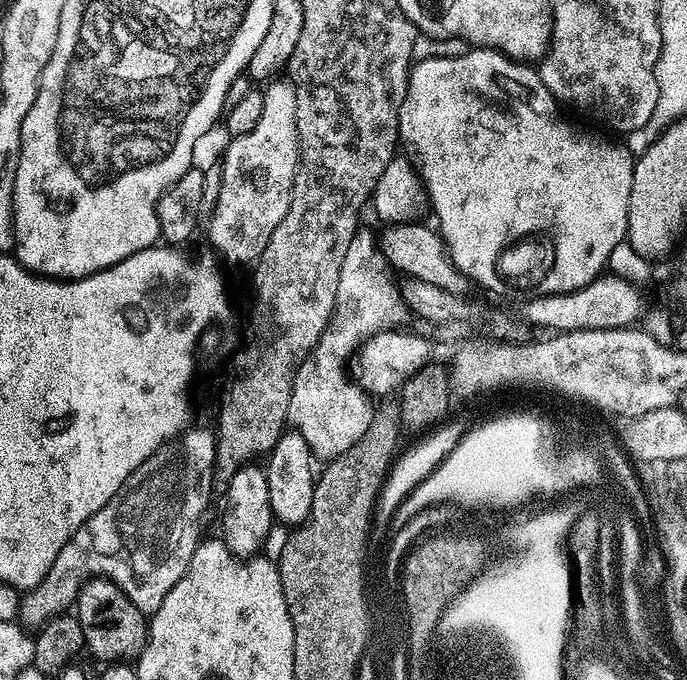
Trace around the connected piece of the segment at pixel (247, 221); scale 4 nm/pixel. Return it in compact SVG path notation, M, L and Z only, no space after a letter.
M287 78L273 79L263 89L262 116L250 134L233 136L227 142L222 163L222 186L218 194L218 202L211 216L207 217L208 240L232 264L251 265L266 250L266 242L270 242L270 234L278 230L278 222L286 218L286 210L290 206L292 187L296 177L296 169L300 166L300 139L296 129L296 91L292 81Z

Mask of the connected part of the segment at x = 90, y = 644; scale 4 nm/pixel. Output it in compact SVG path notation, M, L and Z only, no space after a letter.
M89 578L80 586L76 595L74 614L80 619L87 651L92 651L103 662L128 662L139 657L148 641L148 625L145 613L130 602L130 598L113 580Z

